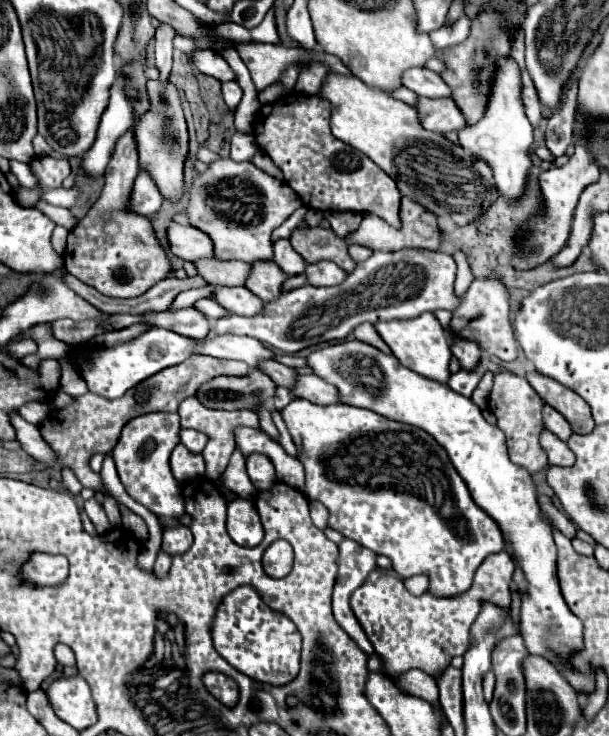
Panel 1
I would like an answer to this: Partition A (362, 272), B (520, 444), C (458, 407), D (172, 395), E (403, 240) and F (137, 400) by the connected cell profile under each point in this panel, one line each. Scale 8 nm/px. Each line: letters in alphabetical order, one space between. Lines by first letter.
A
B
C
D F
E

